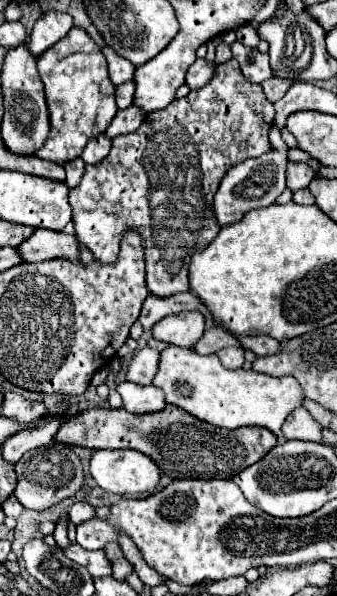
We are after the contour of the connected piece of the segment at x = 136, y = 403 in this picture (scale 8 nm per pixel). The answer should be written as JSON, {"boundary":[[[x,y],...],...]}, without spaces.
{"boundary":[[[123,381],[117,385],[117,393],[123,397],[123,407],[129,413],[157,413],[165,409],[165,393],[153,385],[137,385]]]}

